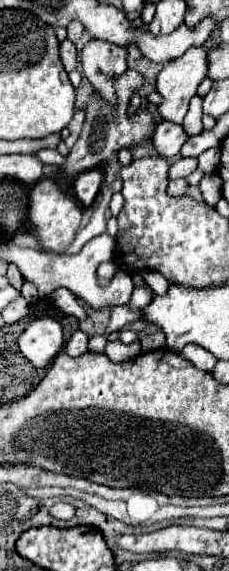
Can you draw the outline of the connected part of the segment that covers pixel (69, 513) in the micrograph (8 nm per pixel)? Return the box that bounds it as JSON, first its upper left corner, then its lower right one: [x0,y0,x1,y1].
[51,503,75,519]

